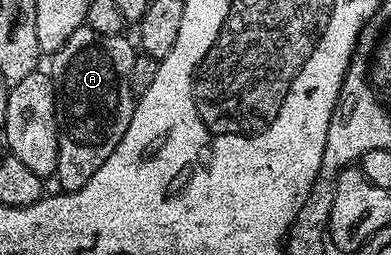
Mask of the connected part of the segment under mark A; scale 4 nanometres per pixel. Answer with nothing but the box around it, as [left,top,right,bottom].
[47,25,135,193]

